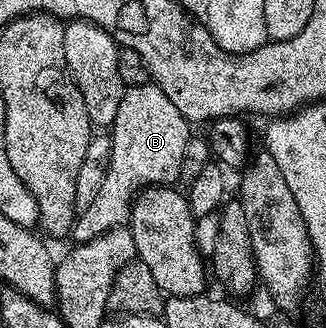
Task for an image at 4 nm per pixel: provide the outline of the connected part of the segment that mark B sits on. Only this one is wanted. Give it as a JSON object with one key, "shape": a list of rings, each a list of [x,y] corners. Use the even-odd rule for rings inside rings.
{"shape":[[[155,84],[127,87],[122,96],[122,104],[118,104],[118,116],[114,116],[110,127],[112,155],[105,180],[90,206],[76,214],[70,231],[70,238],[73,238],[71,241],[76,244],[89,242],[102,232],[110,232],[125,225],[132,217],[132,204],[137,191],[145,186],[175,183],[180,177],[182,160],[186,156],[186,144],[190,137],[188,130],[190,123],[184,119],[182,112],[178,112],[178,108],[174,108],[174,104],[170,104],[166,92],[162,92]]]}

